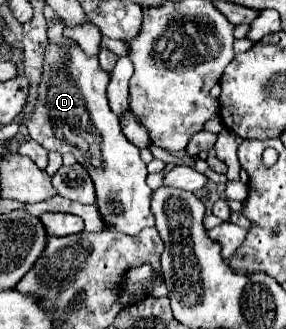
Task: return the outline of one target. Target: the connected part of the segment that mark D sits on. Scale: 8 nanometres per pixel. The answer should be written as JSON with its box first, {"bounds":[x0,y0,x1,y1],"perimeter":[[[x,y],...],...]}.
{"bounds":[27,44,155,236],"perimeter":[[[49,44],[37,106],[27,122],[27,130],[47,150],[71,152],[91,174],[97,186],[97,206],[105,222],[109,222],[109,228],[133,236],[141,232],[141,226],[155,226],[149,208],[151,188],[145,182],[147,168],[139,148],[123,134],[119,118],[107,104],[107,84],[109,74],[101,70],[97,56],[85,56],[79,46],[59,48]]]}

